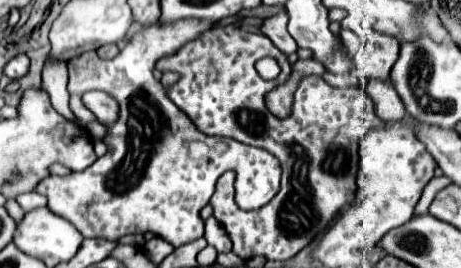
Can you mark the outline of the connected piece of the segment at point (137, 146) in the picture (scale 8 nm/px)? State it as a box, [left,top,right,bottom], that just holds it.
[35,20,281,248]

